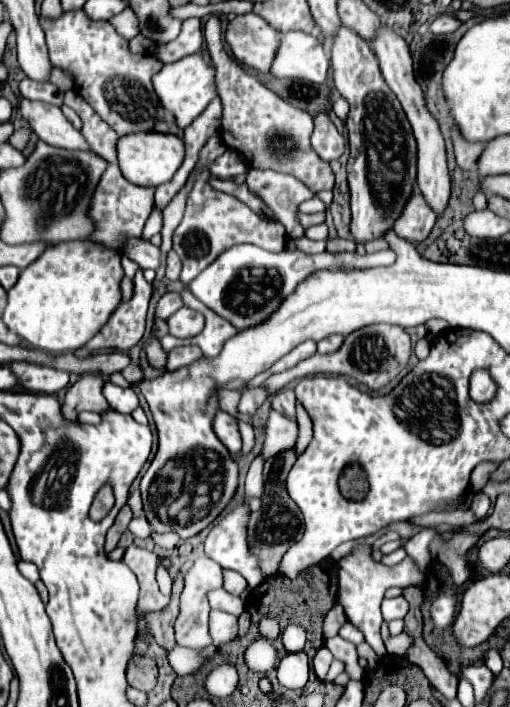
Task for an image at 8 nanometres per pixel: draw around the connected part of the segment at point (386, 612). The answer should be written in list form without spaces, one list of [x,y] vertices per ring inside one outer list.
[[[404,596],[382,602],[382,616],[386,622],[390,622],[394,618],[404,618],[406,612],[408,612],[408,602],[404,600]]]

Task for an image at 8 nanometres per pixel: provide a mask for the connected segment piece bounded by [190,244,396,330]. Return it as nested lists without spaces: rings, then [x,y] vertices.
[[[238,244],[218,256],[206,270],[202,270],[190,282],[190,292],[218,316],[242,330],[264,322],[306,276],[320,268],[374,268],[390,266],[394,260],[396,254],[392,250],[382,250],[364,256],[358,256],[356,252],[322,252],[308,256],[300,250],[284,250],[282,254],[274,254],[254,244]]]

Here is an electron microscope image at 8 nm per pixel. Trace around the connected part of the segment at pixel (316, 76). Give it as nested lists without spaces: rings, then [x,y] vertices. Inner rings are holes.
[[[290,30],[280,36],[278,54],[270,66],[272,76],[300,78],[320,84],[328,78],[328,70],[330,58],[324,46],[312,34]]]

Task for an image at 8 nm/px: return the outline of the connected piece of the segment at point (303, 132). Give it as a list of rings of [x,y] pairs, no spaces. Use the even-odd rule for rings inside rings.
[[[218,16],[208,18],[204,26],[204,36],[208,42],[212,62],[216,66],[216,88],[224,106],[224,116],[222,116],[224,144],[232,150],[238,150],[246,158],[250,168],[292,174],[294,178],[304,182],[310,190],[314,190],[314,194],[320,190],[332,190],[334,172],[330,164],[318,158],[318,154],[310,146],[310,136],[314,130],[312,116],[284,102],[272,90],[262,86],[254,76],[250,76],[234,58],[228,56],[222,44]]]

